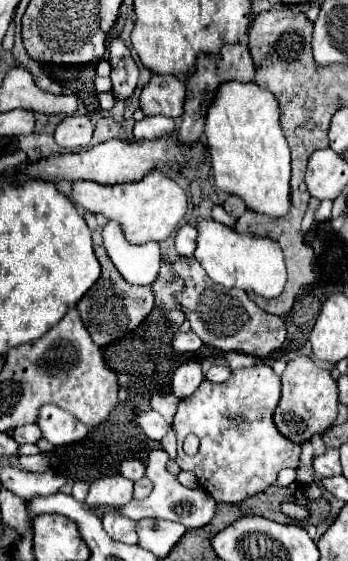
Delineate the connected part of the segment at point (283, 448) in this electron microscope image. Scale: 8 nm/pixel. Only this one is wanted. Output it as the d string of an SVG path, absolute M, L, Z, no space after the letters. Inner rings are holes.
M265 363L235 369L223 383L203 381L191 397L179 401L173 417L173 429L177 433L175 461L181 471L193 471L201 487L217 503L241 503L243 499L273 485L281 469L297 467L301 445L287 441L273 421L279 397L281 379ZM189 433L201 439L201 447L193 457L183 451L183 441Z

